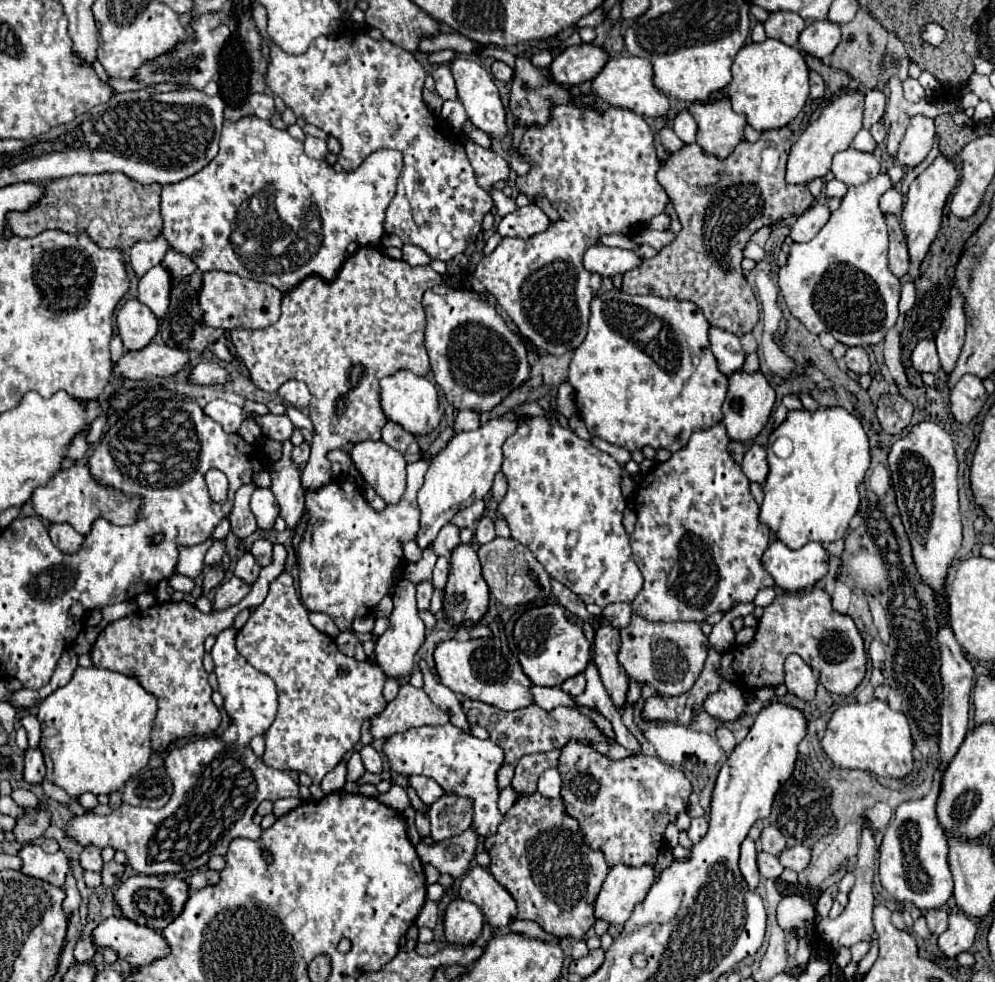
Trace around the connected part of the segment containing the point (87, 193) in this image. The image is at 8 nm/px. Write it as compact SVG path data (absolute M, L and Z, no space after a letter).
M104 172L92 176L68 176L44 182L44 196L26 212L8 212L6 220L14 234L32 238L44 230L62 230L68 234L88 232L100 248L126 250L138 240L154 240L162 232L160 184L140 184L122 172Z

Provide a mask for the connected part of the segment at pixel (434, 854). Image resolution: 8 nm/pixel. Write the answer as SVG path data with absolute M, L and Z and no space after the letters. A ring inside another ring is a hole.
M470 826L464 834L438 842L436 846L416 846L416 852L424 864L438 868L442 874L460 878L468 872L468 866L476 854L478 834Z

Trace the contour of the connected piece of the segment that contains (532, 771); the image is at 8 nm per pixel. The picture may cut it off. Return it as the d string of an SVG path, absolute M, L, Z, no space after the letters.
M560 750L522 756L518 766L516 766L514 778L512 778L512 788L518 792L518 796L534 794L538 776L544 770L548 770L548 768L556 768L558 766L558 758L560 758Z

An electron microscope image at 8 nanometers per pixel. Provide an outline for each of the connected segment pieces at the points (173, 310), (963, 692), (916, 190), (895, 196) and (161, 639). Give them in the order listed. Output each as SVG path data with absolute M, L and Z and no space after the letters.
M172 248L164 256L162 264L172 274L172 300L170 300L170 308L168 308L166 316L160 322L160 336L162 336L166 346L180 348L180 350L198 350L198 352L202 352L216 338L222 336L222 330L214 330L214 328L210 328L202 322L202 310L198 306L198 288L202 284L202 272L196 268L196 264L188 256L184 256L184 254L180 254Z
M948 624L938 628L938 648L940 648L940 678L942 678L942 728L940 728L940 760L942 770L954 758L968 732L968 710L970 710L970 690L974 684L974 666L966 660L954 632Z
M938 156L934 160L932 166L926 168L926 172L922 172L912 184L910 190L906 194L906 204L904 204L904 212L902 212L902 224L904 224L904 232L906 232L906 242L908 242L908 254L910 254L910 264L918 266L924 256L930 250L930 244L934 242L938 230L940 230L940 222L942 222L942 208L946 204L946 198L950 196L952 188L958 182L958 174L954 168L952 160L946 160L944 156Z
M896 188L886 190L886 192L882 194L882 198L880 198L880 210L882 210L884 214L896 214L896 216L900 216L902 204L904 204L904 196L902 196L902 192L896 190Z
M274 544L274 560L260 570L260 578L252 586L250 594L236 606L204 614L194 604L180 602L162 602L154 604L148 610L134 612L126 618L114 620L98 634L90 658L98 668L108 668L124 674L134 674L140 678L142 686L158 698L158 714L152 728L152 748L162 752L172 740L188 736L208 736L220 726L220 712L212 702L212 688L208 684L208 672L202 666L204 640L210 634L220 634L230 628L234 616L244 608L256 608L264 602L268 586L274 578L284 572L286 548Z

